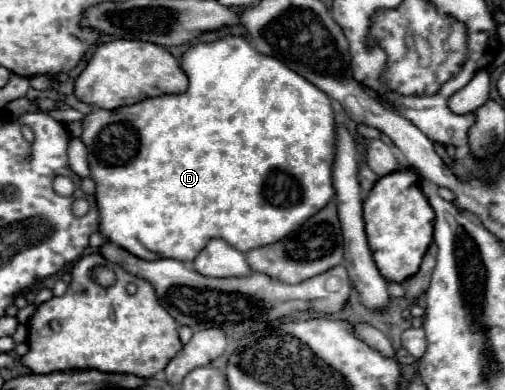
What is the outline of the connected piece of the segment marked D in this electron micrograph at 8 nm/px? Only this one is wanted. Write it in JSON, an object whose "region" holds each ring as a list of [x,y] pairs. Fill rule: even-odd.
{"region":[[[224,36],[214,42],[198,42],[196,46],[190,46],[180,58],[180,68],[188,76],[186,92],[146,98],[138,104],[120,106],[116,110],[94,110],[84,118],[84,132],[80,138],[88,146],[90,170],[92,178],[96,180],[100,230],[110,242],[122,246],[124,250],[144,260],[174,258],[182,262],[192,262],[196,258],[196,252],[200,252],[200,248],[204,248],[204,244],[208,244],[208,240],[212,238],[222,238],[236,250],[248,252],[252,248],[260,248],[264,244],[272,244],[284,238],[288,232],[296,230],[300,224],[304,224],[304,220],[308,220],[308,216],[314,216],[320,208],[324,208],[324,204],[334,198],[332,164],[336,156],[336,116],[330,98],[318,88],[314,88],[308,80],[294,74],[288,66],[284,66],[284,70],[274,70],[272,66],[284,64],[274,56],[260,54],[256,48],[252,48],[246,36]],[[288,156],[296,156],[294,166],[288,166]]]}

